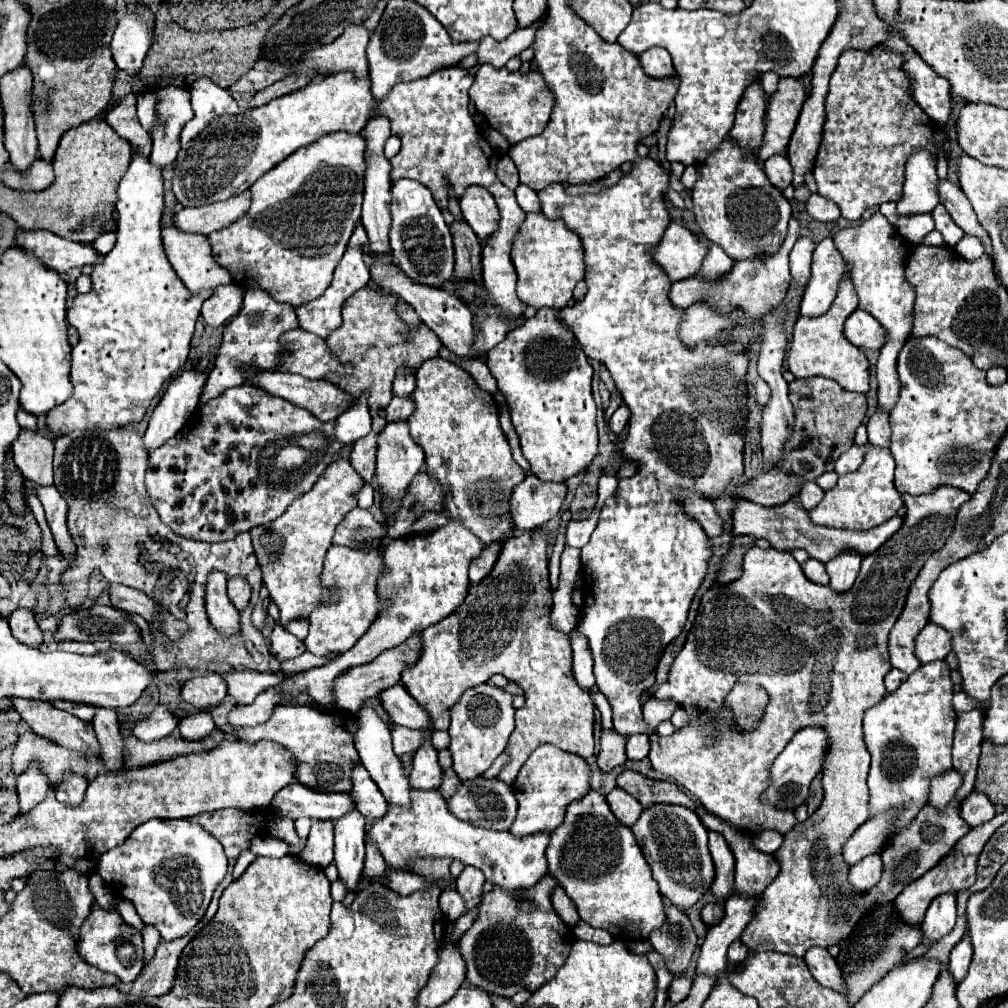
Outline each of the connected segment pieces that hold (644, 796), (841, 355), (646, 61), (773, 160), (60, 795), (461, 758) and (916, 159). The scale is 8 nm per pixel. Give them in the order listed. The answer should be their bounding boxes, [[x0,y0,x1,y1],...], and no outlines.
[[616,769,694,809],[788,277,868,393],[640,47,674,79],[764,155,792,191],[54,777,88,805],[450,683,514,779],[898,149,938,217]]

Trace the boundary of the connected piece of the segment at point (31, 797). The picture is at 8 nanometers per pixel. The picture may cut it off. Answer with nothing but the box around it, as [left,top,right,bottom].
[16,761,50,813]

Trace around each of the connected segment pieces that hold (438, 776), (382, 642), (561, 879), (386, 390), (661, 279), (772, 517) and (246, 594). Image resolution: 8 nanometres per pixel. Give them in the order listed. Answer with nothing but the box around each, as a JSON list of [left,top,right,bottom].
[[410,741,443,789],[282,519,480,703],[546,789,664,941],[326,285,442,433],[538,157,748,735],[732,499,904,585],[228,577,250,611]]

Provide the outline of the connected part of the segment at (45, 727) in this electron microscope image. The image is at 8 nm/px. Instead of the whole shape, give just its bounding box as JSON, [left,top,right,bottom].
[10,699,102,753]

